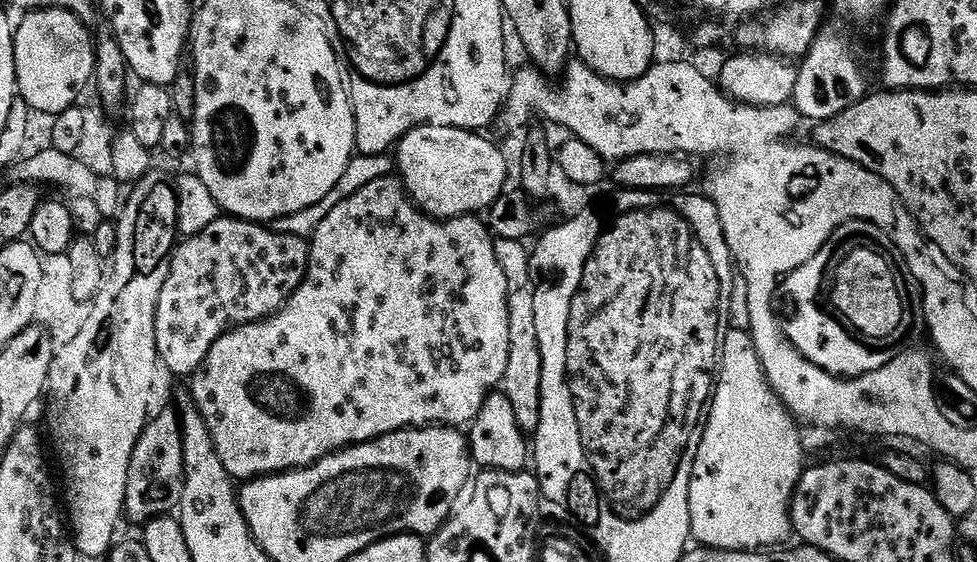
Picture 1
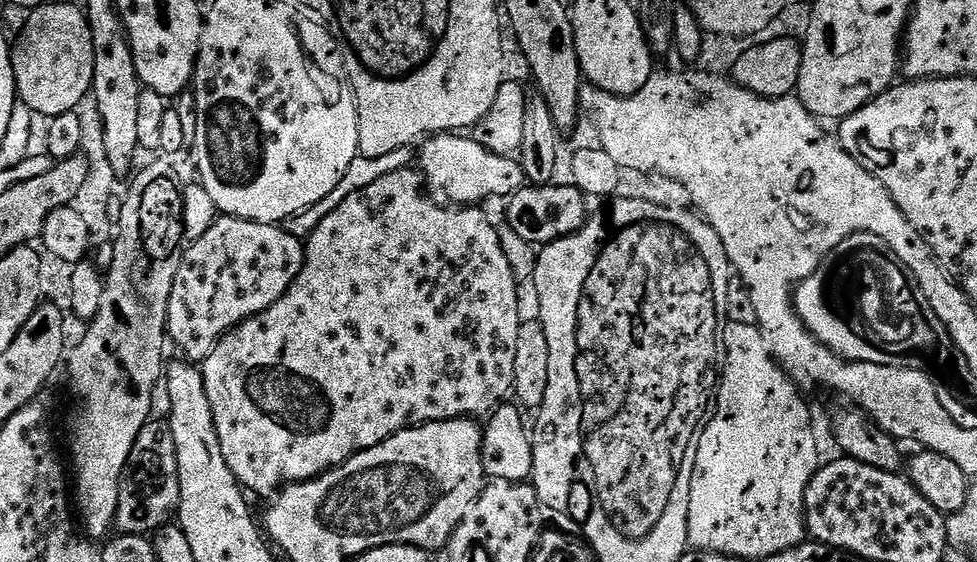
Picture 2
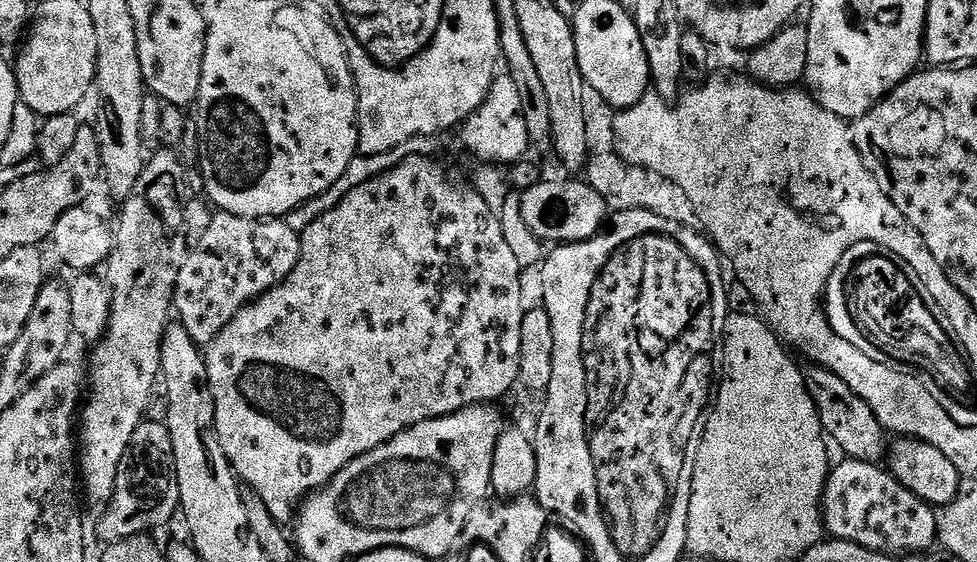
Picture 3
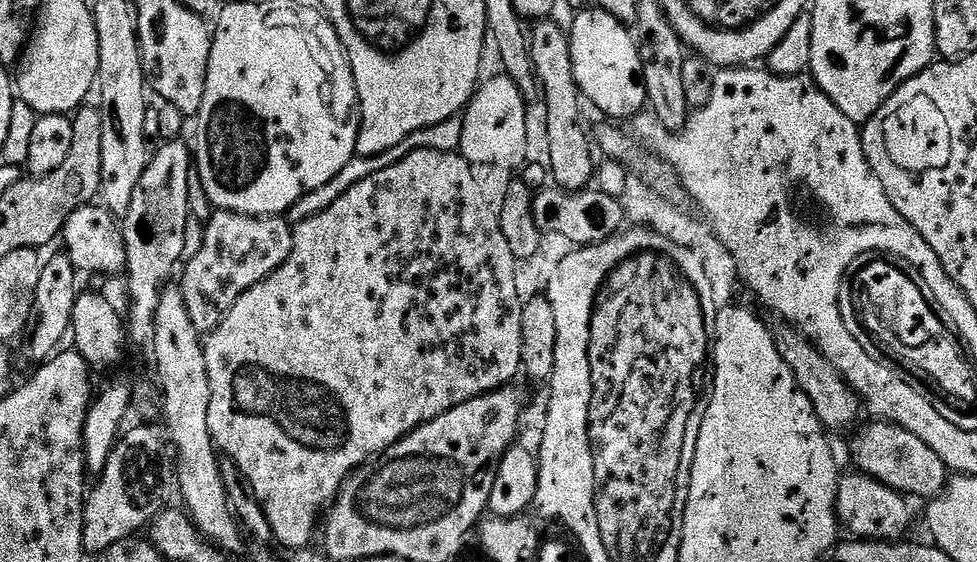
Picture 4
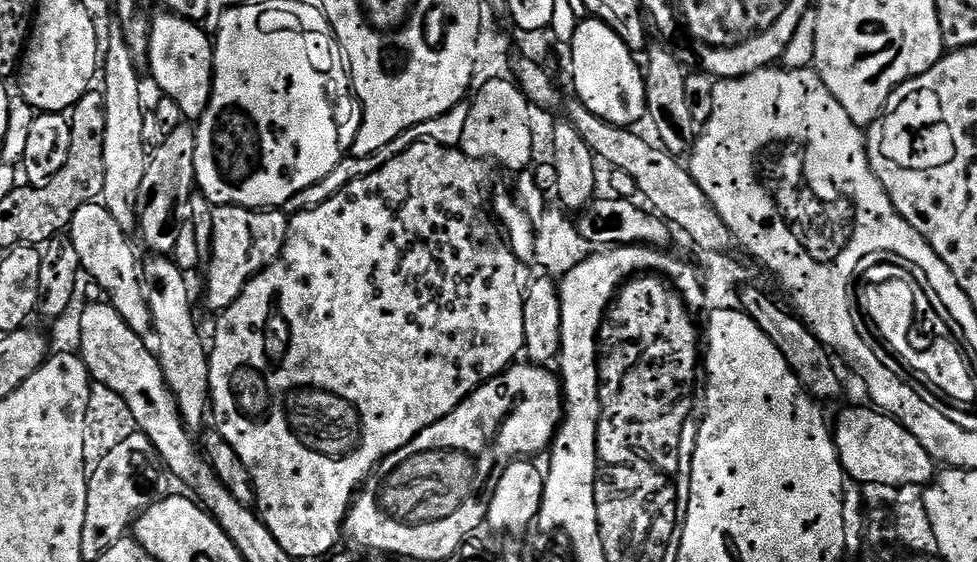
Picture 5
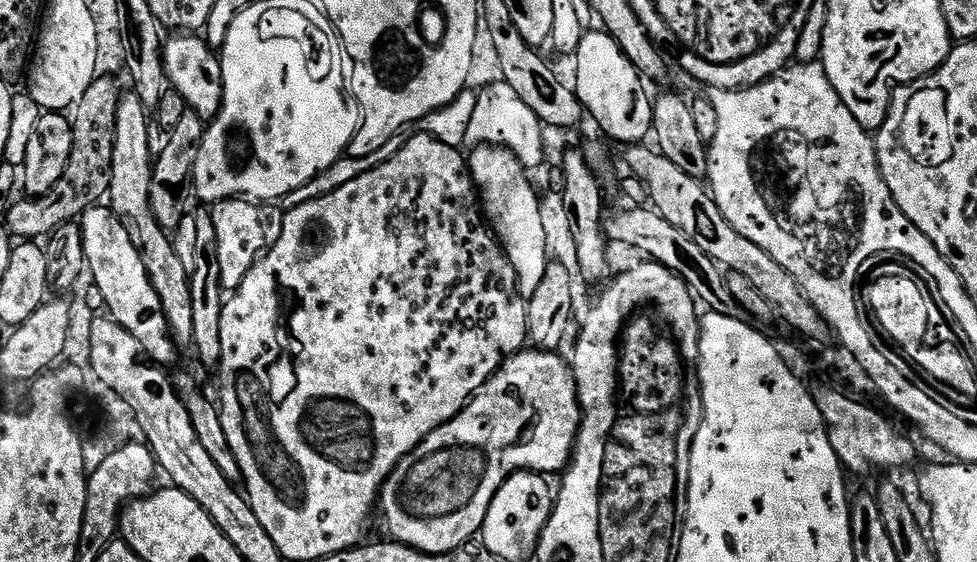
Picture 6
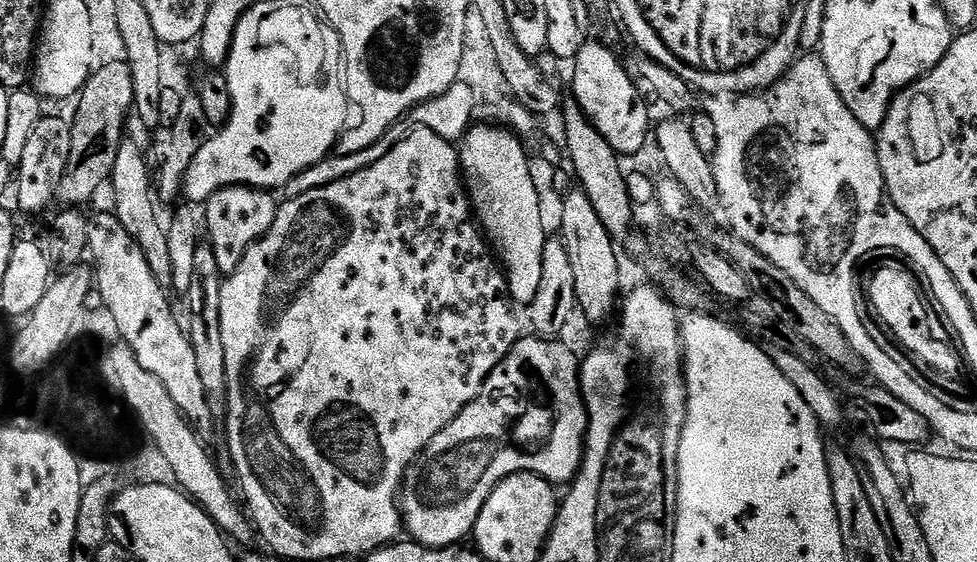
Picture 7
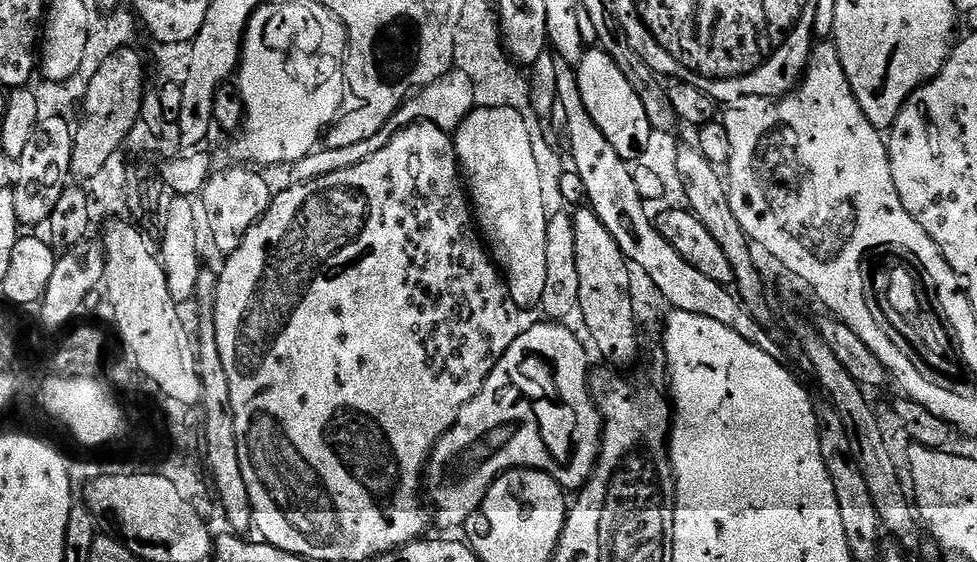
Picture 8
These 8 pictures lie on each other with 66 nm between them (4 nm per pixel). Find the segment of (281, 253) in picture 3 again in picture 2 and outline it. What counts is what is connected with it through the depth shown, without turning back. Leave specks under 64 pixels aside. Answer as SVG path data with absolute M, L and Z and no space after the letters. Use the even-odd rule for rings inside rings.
M221 215L202 234L202 238L191 241L183 249L178 266L178 274L174 278L174 286L170 290L170 306L168 307L167 339L176 343L181 357L192 362L203 362L214 350L216 343L227 332L237 328L242 321L262 314L298 278L304 265L305 241L301 237L290 234L283 226L259 224L253 220L243 220L237 216Z

